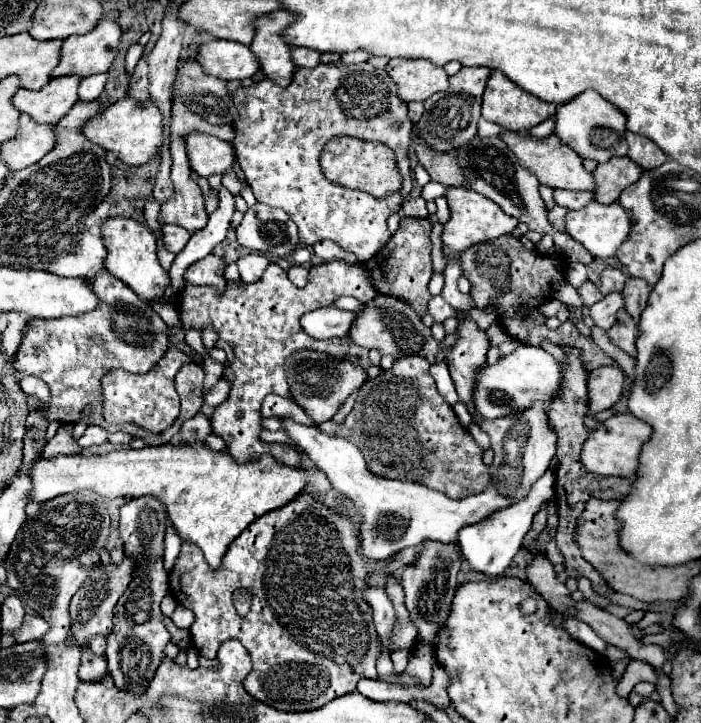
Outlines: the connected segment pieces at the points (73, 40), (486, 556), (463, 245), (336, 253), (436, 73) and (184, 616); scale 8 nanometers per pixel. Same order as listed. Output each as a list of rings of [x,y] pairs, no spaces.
[[[100,20],[94,30],[82,36],[70,36],[64,40],[60,64],[54,68],[52,78],[66,74],[92,76],[108,72],[120,46],[122,28],[112,20]]]
[[[548,470],[536,482],[534,490],[530,490],[530,494],[524,498],[524,502],[508,506],[506,510],[498,510],[498,514],[494,514],[490,520],[486,518],[486,522],[462,528],[458,534],[458,546],[460,546],[462,556],[470,562],[472,570],[482,572],[488,578],[502,576],[504,570],[512,564],[512,558],[516,556],[516,552],[522,548],[522,538],[524,538],[526,530],[532,526],[534,514],[542,508],[542,504],[546,500],[552,500],[552,498],[554,498],[554,470]]]
[[[448,188],[446,190],[446,200],[448,200],[448,206],[450,206],[450,220],[444,224],[444,230],[442,230],[442,250],[444,250],[446,260],[452,260],[454,256],[460,256],[464,250],[468,250],[474,244],[510,234],[518,224],[518,220],[504,214],[498,204],[486,200],[482,194],[478,194],[474,190]]]
[[[322,240],[322,242],[316,242],[314,246],[312,246],[312,250],[314,250],[314,254],[316,256],[320,256],[320,258],[326,258],[326,260],[334,260],[334,258],[350,258],[350,254],[346,254],[346,252],[342,252],[334,242],[330,242],[330,240]]]
[[[392,58],[386,66],[386,72],[398,86],[398,96],[404,102],[422,102],[436,92],[448,90],[446,70],[434,66],[430,60]]]
[[[178,606],[172,614],[172,622],[178,626],[178,628],[190,628],[192,622],[194,622],[194,612],[190,608],[184,608],[184,606]]]

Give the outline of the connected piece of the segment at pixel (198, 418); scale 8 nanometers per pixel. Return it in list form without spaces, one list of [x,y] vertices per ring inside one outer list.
[[[196,414],[194,418],[186,420],[180,428],[180,442],[182,444],[204,444],[206,436],[212,434],[212,428],[210,428],[210,420],[204,416],[204,414]]]

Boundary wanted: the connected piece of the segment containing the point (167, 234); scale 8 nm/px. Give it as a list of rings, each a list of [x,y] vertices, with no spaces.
[[[162,226],[162,235],[166,248],[174,254],[178,254],[186,246],[186,242],[190,240],[190,236],[192,236],[182,226]]]

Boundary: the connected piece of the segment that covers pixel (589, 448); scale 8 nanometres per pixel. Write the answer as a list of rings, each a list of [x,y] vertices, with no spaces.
[[[614,414],[612,418],[604,420],[600,428],[592,430],[584,450],[582,450],[582,464],[586,470],[598,476],[620,476],[620,478],[636,478],[640,466],[640,454],[644,444],[652,438],[652,428],[638,420],[632,414]]]

